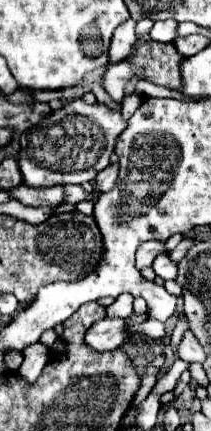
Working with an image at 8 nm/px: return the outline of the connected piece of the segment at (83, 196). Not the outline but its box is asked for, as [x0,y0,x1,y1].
[63,184,97,204]

